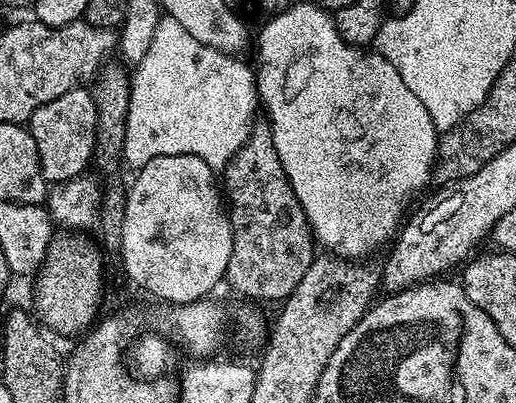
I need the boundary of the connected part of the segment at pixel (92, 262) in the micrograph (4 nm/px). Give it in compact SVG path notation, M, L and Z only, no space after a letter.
M61 234L52 239L47 249L46 258L36 274L35 306L36 315L46 329L53 329L59 334L75 334L86 331L97 319L97 312L102 298L105 298L105 265L103 266L102 251L93 246L92 242L81 234Z

